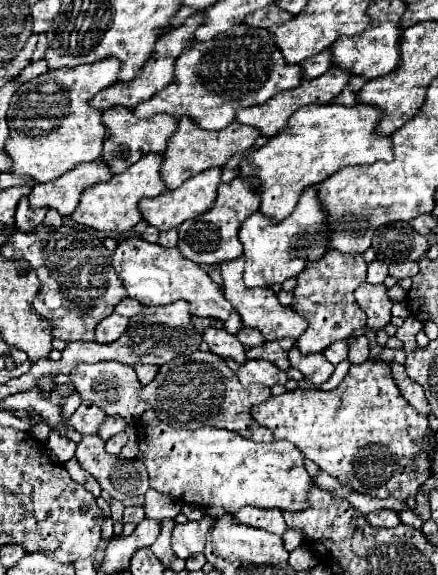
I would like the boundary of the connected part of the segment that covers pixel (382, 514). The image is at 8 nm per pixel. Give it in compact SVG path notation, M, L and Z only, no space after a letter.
M377 510L365 516L365 520L369 520L369 524L373 524L373 528L395 528L399 524L399 516L393 510Z

